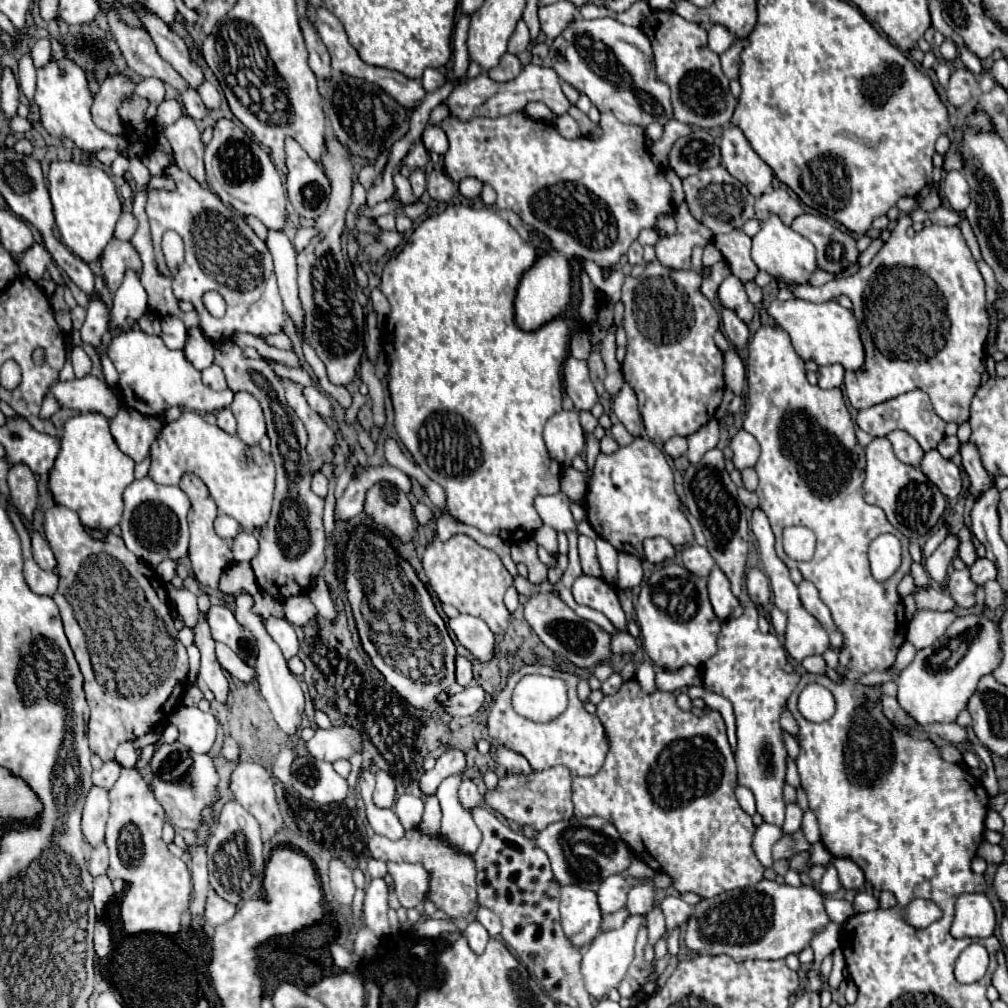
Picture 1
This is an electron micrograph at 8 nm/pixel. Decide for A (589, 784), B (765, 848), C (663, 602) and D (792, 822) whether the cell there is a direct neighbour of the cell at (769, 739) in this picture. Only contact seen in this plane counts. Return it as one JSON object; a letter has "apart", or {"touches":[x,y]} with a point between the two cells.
{"A":{"touches":[736,767]},"B":{"touches":[772,824]},"C":{"touches":[716,646]},"D":{"touches":[785,814]}}

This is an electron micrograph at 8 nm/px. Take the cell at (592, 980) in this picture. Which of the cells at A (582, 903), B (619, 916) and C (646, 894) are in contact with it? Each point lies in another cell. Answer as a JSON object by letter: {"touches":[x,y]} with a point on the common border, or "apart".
{"A":{"touches":[592,941]},"B":{"touches":[621,924]},"C":{"touches":[639,914]}}

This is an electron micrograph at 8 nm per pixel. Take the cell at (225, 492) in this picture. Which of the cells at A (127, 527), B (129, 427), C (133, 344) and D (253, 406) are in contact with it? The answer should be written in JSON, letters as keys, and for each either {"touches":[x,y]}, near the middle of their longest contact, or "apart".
{"A":{"touches":[161,483]},"B":{"touches":[154,439]},"C":{"touches":[192,410]},"D":{"touches":[244,441]}}

